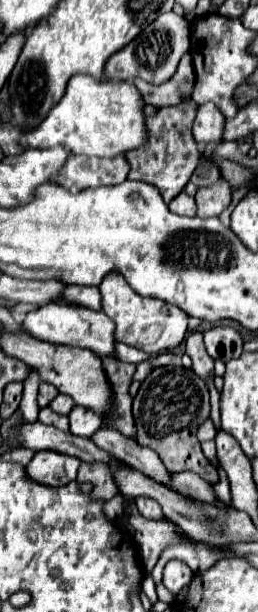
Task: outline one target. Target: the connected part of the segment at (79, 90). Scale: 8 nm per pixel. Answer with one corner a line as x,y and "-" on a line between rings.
73,75
63,99
49,111
45,121
23,135
21,145
55,147
65,145
75,155
117,157
141,147
149,139
145,123
145,101
129,81
97,81
91,75

